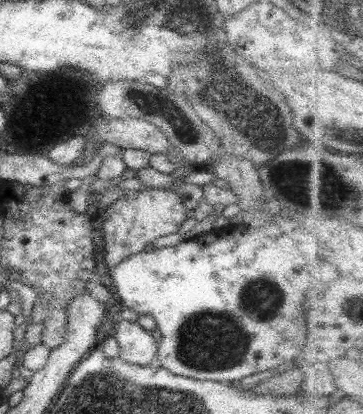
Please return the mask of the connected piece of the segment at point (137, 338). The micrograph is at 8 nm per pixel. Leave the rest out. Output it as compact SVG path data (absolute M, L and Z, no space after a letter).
M119 320L114 327L113 337L119 347L116 359L125 360L126 364L137 364L137 367L153 364L157 345L151 332L143 330L136 322Z

